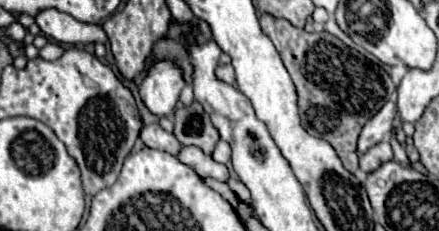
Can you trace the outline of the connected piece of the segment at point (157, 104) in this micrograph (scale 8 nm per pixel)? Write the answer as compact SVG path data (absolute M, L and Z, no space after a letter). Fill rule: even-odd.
M160 61L142 81L140 99L152 115L168 117L174 113L182 87L182 71L174 67L170 61Z

